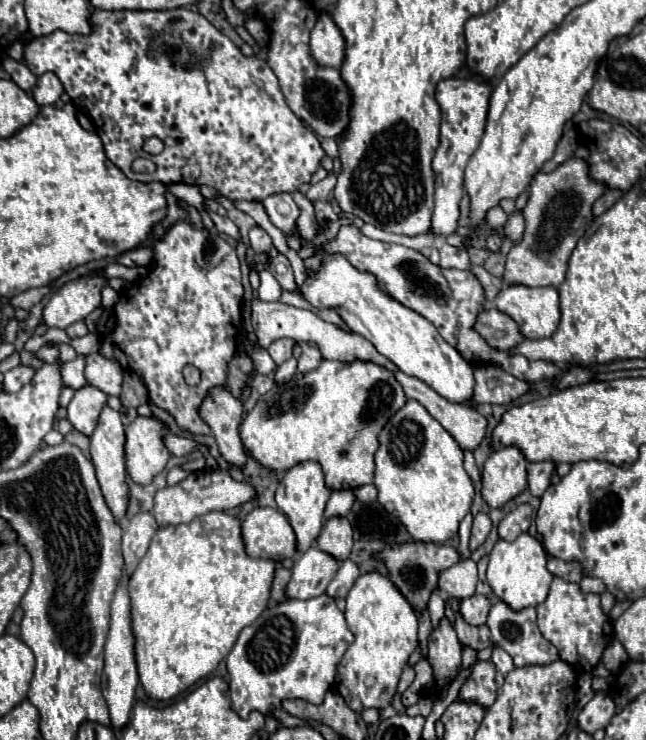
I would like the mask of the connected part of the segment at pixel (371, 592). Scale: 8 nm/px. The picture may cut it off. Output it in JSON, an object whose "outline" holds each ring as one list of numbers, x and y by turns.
{"outline":[[367,573,357,579,347,595,345,619,355,641,339,663,337,691,355,713,371,707,385,709,393,701,409,655,417,649,417,615,405,597,393,589,389,577,381,573]]}

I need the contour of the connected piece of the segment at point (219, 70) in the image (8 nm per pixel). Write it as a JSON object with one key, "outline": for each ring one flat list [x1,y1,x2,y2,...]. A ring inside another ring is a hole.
{"outline":[[95,9,93,17,91,17,91,25,93,25,93,31,89,35,69,35,65,31,55,31,51,35,33,39,31,43,25,45,25,59,23,59,23,63,35,75,43,75,47,71,55,71,55,75,61,79,61,83,65,87,65,93,71,97,73,105,79,111,83,111,83,113,87,113,91,117,93,127,95,127,97,135,103,141,107,157,129,179,143,181,143,183,161,181,165,185,173,185,173,183,181,183,181,177,183,177,183,183,187,183,187,185,209,185,209,187,221,191,223,195,227,195,233,201,239,201,239,199,251,201,251,199,263,199,269,193,279,193,279,191,293,193,299,185,309,183,309,175,313,175,319,169,319,161,325,155,325,151,321,149,321,145,319,145,317,137,313,135,313,131,303,127,299,117,285,103,283,93,281,93,279,83,277,83,277,77,271,71,271,67,267,65,267,61,265,59,257,59,257,57,245,57,239,51,239,47,235,47,235,43,229,37,219,33,203,15,193,13,189,9,171,9,171,11,125,11,125,9,123,11,103,11,103,9],[151,135,159,137,165,143,165,149,159,155,149,155,149,153,145,153,141,149,143,141,147,137,151,137],[137,157,151,159,157,165,157,171,155,173,133,173,131,163]]}

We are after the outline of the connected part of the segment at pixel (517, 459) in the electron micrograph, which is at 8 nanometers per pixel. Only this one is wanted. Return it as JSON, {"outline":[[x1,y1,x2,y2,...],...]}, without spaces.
{"outline":[[499,449,483,465,481,495,491,509,501,509,527,487,527,461,519,449]]}

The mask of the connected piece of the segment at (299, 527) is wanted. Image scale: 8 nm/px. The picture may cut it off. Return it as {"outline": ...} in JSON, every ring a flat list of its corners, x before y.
{"outline":[[315,461,295,465,293,469,289,469,283,475,279,489,275,493,275,501,277,501,279,511,289,519,289,523,295,531,297,553,305,553,313,545,313,541,319,537,321,527,323,527,323,511,325,511,325,503,327,503,329,495,331,495,331,491,325,487,325,477,323,477,321,465,317,465]]}

